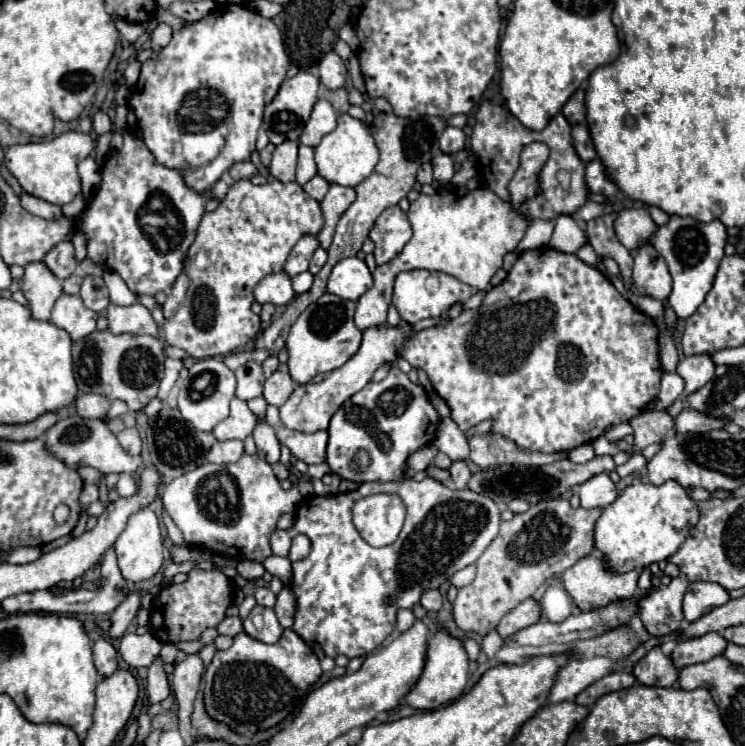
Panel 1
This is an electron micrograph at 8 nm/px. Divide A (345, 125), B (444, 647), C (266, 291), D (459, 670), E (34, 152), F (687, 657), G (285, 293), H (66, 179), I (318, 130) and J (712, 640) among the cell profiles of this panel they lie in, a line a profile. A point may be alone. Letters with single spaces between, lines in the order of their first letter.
A
B D
C G
E H
F J
I

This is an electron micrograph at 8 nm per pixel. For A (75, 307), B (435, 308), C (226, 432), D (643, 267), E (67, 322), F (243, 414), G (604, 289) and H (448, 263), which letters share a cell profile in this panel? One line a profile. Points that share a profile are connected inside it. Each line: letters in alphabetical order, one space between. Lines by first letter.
A E
B
C F
D
G
H

